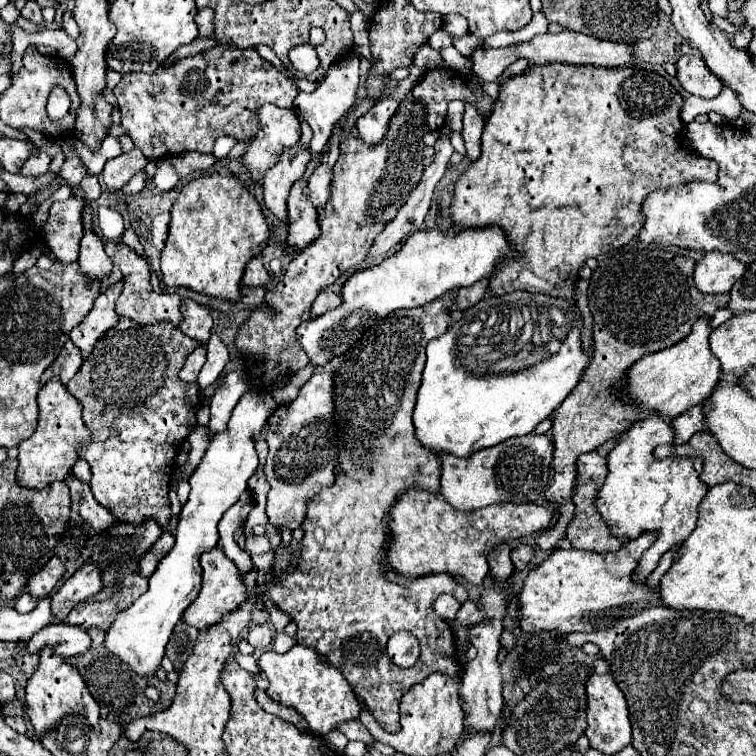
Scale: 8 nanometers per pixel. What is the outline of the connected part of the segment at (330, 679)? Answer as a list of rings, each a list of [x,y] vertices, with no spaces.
[[[296,644],[286,654],[276,654],[274,650],[266,650],[258,662],[260,670],[268,680],[266,694],[280,702],[282,706],[294,708],[308,722],[314,734],[326,736],[330,730],[336,730],[338,724],[348,720],[358,720],[360,706],[350,688],[350,684],[342,678],[342,672],[330,664],[320,664],[320,656],[316,650]]]

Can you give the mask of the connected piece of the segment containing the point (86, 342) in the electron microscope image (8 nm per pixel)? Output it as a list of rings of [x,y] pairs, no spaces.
[[[122,282],[110,286],[106,292],[102,292],[94,300],[94,308],[88,312],[88,316],[70,332],[70,340],[80,348],[84,360],[90,356],[96,342],[102,338],[104,330],[110,330],[118,322],[114,302],[120,296],[120,286],[122,286]]]

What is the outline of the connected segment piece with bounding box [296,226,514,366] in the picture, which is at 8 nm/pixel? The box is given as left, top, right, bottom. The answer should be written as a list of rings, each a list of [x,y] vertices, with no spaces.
[[[496,226],[462,230],[456,234],[420,230],[412,234],[404,246],[396,254],[388,256],[382,264],[350,276],[342,288],[344,302],[336,310],[300,324],[296,330],[298,340],[310,356],[310,362],[322,366],[334,356],[344,354],[344,350],[348,350],[348,346],[352,346],[352,342],[356,342],[356,338],[360,338],[368,326],[376,324],[390,312],[398,308],[424,306],[454,288],[458,290],[462,286],[472,286],[482,278],[490,278],[496,262],[512,254],[514,250],[508,248],[504,230]]]

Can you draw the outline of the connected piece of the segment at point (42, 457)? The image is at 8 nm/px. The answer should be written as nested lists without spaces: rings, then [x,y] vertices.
[[[52,378],[52,382],[48,382],[38,392],[38,410],[40,418],[36,432],[18,446],[20,464],[16,470],[16,480],[18,486],[24,488],[44,488],[54,480],[66,480],[72,466],[80,458],[78,448],[84,446],[84,442],[88,442],[88,428],[84,426],[80,414],[82,406],[58,378]]]

